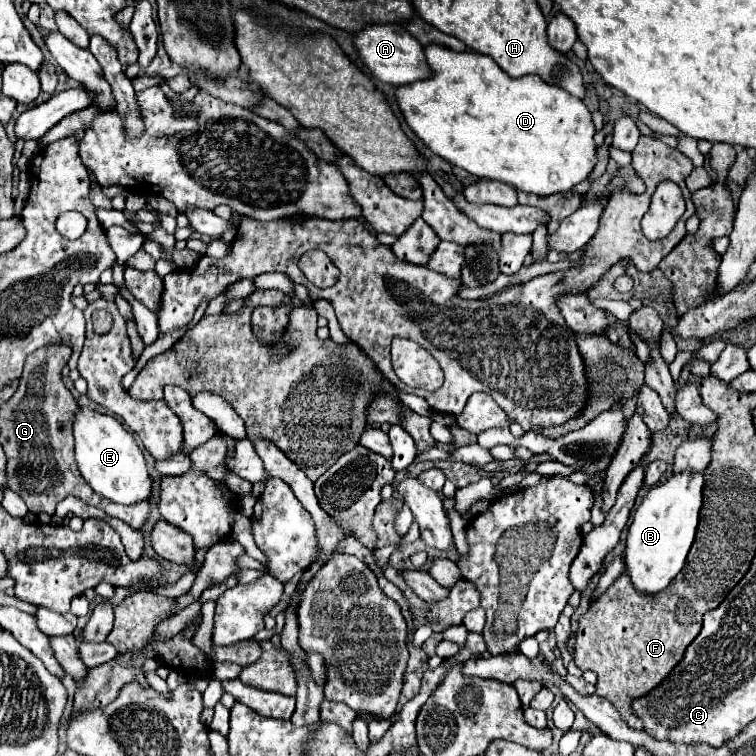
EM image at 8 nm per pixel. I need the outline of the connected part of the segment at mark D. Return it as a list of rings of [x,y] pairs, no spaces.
[[[430,43],[424,47],[424,55],[430,67],[430,77],[396,87],[394,95],[408,127],[436,155],[476,177],[498,179],[534,195],[566,193],[588,177],[596,165],[596,145],[592,141],[596,129],[582,99],[556,85],[544,83],[534,75],[512,79],[498,69],[498,63],[492,57],[480,53],[458,53],[444,45]]]

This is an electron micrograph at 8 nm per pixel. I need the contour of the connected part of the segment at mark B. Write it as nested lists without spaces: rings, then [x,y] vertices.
[[[702,471],[676,473],[662,485],[652,487],[642,499],[642,503],[636,507],[632,523],[628,527],[624,563],[626,573],[638,593],[656,595],[664,591],[668,583],[682,571],[698,527],[698,511],[702,507],[702,485]]]

